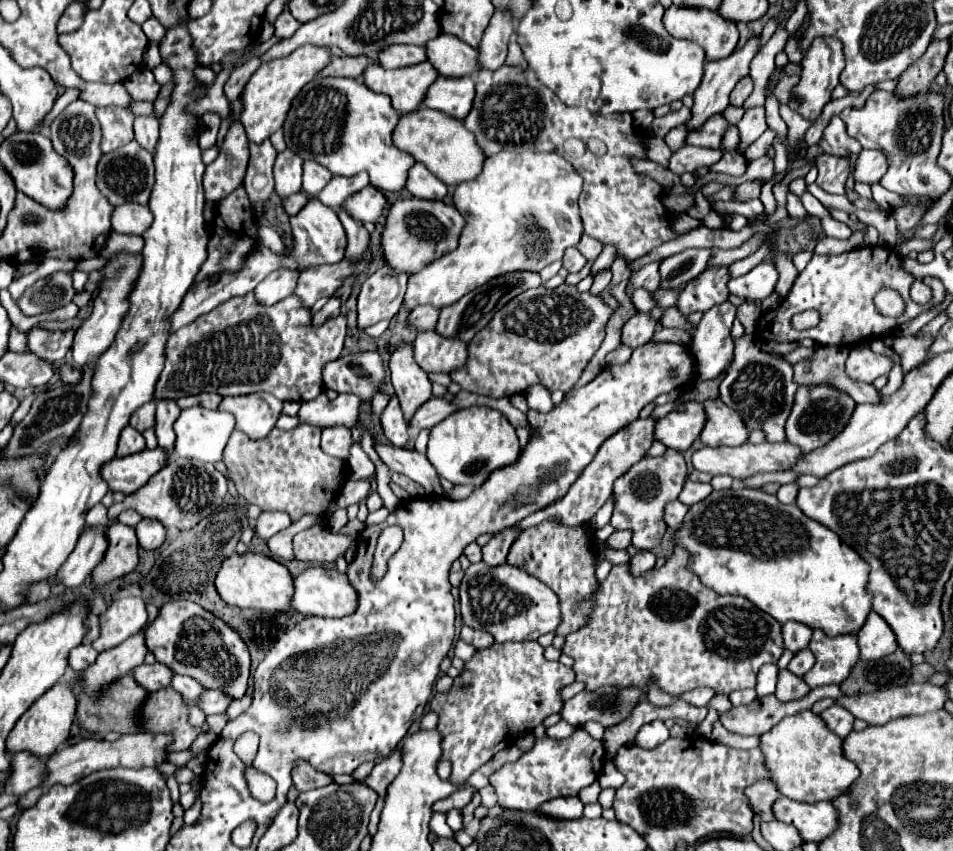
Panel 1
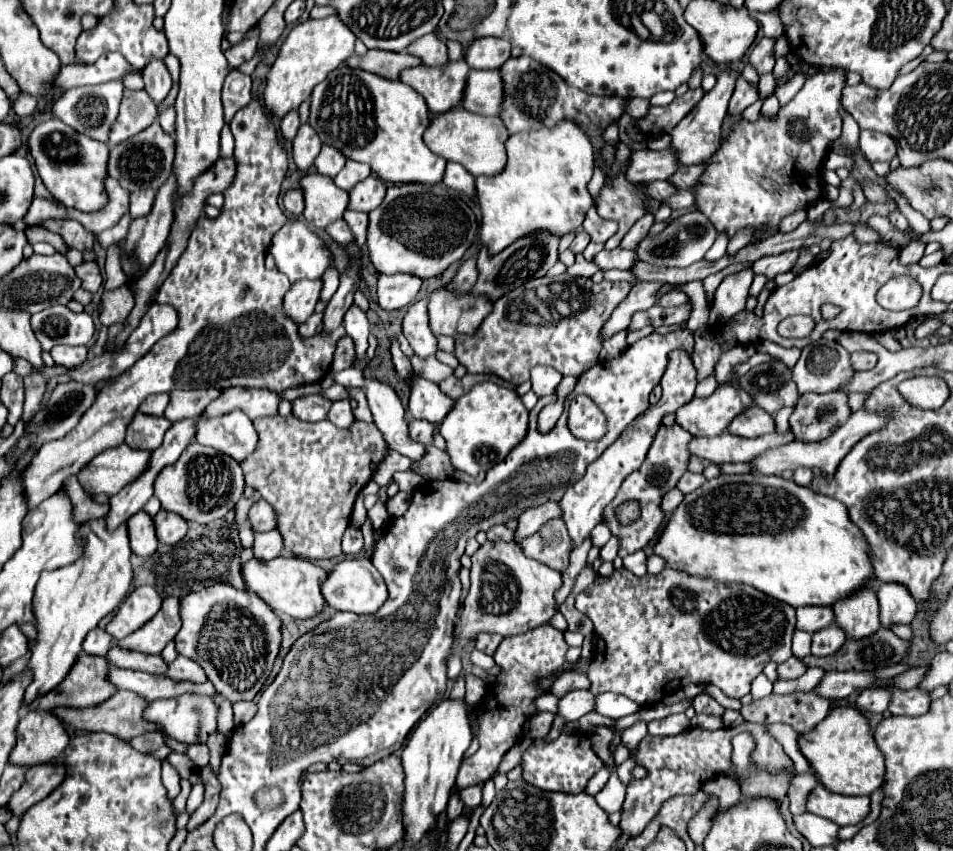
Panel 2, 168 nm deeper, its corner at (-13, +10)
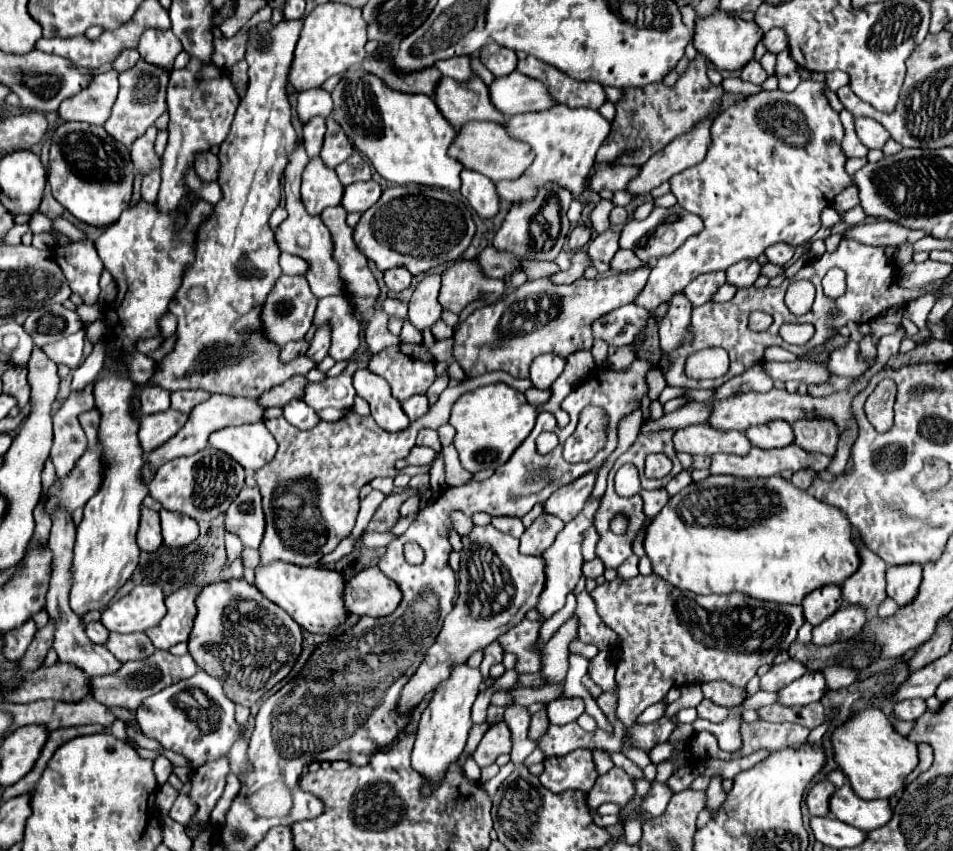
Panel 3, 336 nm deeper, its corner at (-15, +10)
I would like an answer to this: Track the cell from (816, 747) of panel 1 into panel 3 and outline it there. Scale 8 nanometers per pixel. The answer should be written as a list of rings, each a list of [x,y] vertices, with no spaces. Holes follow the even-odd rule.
[[[865,709],[833,733],[835,761],[863,799],[889,799],[903,789],[905,777],[919,765],[917,743],[899,735],[881,709]]]

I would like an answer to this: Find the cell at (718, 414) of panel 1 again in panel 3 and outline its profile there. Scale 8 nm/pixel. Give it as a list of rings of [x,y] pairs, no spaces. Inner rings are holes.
[[[771,421],[771,425],[755,425],[745,431],[751,445],[761,449],[779,449],[795,441],[793,427],[785,421]]]

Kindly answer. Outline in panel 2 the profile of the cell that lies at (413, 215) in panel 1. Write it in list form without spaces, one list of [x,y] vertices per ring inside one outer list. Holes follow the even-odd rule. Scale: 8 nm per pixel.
[[[371,175],[365,181],[357,183],[349,193],[349,197],[351,197],[349,209],[363,211],[363,213],[373,211],[373,213],[369,213],[367,243],[369,243],[369,257],[371,257],[371,261],[379,273],[387,273],[387,275],[411,273],[411,275],[417,275],[421,279],[435,277],[441,271],[445,271],[451,263],[459,261],[463,257],[463,253],[473,245],[473,239],[477,235],[475,213],[455,191],[451,191],[443,183],[437,183],[437,185],[417,185],[417,183],[413,183],[413,185],[389,185],[387,195],[385,195],[385,189],[387,189],[385,183],[379,177]]]

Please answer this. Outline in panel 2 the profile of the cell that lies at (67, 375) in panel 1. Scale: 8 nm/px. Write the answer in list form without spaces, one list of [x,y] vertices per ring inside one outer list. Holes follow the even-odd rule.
[[[59,345],[57,349],[51,349],[51,357],[57,365],[65,365],[69,369],[79,367],[85,359],[87,359],[87,347],[67,347],[67,345]]]

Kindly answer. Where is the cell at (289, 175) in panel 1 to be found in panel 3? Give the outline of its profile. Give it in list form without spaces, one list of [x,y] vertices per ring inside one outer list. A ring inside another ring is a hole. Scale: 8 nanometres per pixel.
[[[313,117],[305,123],[303,127],[303,139],[305,139],[305,149],[309,157],[319,155],[323,147],[323,135],[325,135],[325,119],[323,117]]]

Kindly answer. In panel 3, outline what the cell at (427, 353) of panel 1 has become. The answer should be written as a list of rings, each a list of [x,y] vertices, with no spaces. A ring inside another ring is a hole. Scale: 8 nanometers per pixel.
[[[461,259],[443,271],[439,303],[443,309],[461,313],[471,301],[485,299],[495,303],[505,291],[505,279],[493,279],[483,273],[475,259]]]

